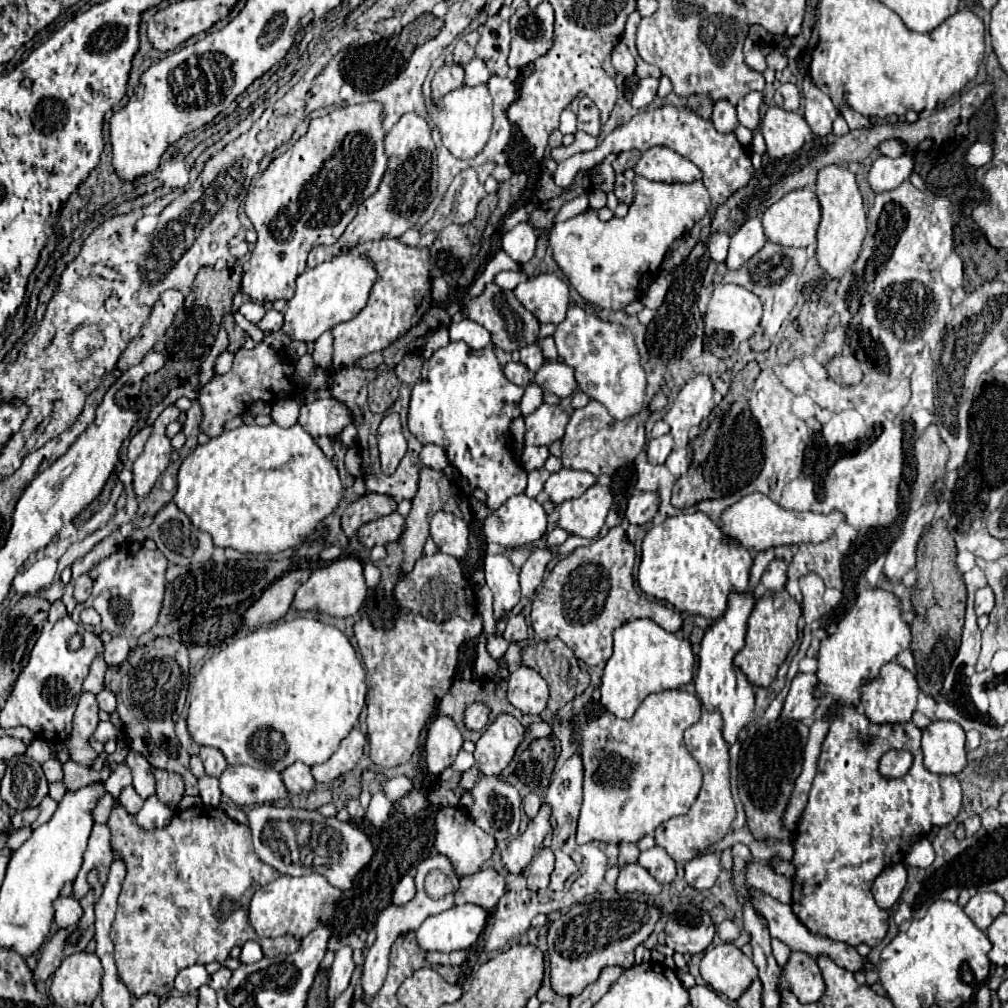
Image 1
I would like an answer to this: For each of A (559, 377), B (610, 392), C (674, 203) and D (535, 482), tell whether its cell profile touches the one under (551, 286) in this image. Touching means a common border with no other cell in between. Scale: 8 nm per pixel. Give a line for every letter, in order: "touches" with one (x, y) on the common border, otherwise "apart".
A: apart
B: touches (565, 315)
C: touches (567, 282)
D: apart

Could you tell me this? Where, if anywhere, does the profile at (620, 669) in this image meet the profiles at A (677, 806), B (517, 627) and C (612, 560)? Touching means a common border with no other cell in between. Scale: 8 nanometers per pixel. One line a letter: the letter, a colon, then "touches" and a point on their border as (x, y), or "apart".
A: touches (641, 703)
B: apart
C: touches (631, 621)

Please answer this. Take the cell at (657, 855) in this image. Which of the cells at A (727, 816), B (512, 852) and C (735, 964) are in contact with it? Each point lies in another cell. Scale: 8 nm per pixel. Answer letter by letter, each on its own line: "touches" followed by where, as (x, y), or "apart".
A: touches (667, 853)
B: apart
C: apart

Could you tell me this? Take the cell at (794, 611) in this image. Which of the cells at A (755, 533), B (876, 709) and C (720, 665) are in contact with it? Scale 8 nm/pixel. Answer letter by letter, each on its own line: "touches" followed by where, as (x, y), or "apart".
A: apart
B: apart
C: touches (743, 645)

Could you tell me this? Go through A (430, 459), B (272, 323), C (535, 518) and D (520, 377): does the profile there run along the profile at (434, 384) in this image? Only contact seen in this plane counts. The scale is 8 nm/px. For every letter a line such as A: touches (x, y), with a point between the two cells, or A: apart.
A: touches (441, 448)
B: apart
C: touches (508, 500)
D: touches (509, 379)

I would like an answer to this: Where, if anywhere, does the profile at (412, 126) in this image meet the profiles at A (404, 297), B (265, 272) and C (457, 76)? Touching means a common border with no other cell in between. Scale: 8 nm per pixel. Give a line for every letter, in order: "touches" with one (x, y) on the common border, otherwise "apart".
A: touches (381, 238)
B: touches (359, 205)
C: apart

